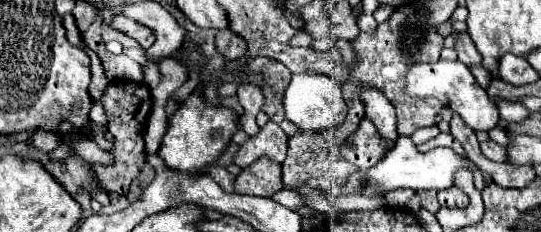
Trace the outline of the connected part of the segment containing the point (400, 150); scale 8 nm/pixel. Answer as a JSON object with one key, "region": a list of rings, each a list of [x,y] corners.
{"region":[[[400,137],[394,145],[394,149],[390,149],[374,167],[370,167],[366,171],[366,189],[362,189],[360,195],[364,197],[382,197],[386,195],[388,191],[394,191],[394,189],[402,189],[402,187],[410,187],[414,191],[418,189],[448,189],[452,187],[452,179],[454,179],[454,173],[458,169],[478,169],[478,165],[474,165],[472,161],[464,161],[462,157],[458,157],[452,149],[446,149],[446,147],[438,147],[434,151],[428,151],[428,153],[420,153],[416,149],[416,145],[412,143],[410,137]]]}

